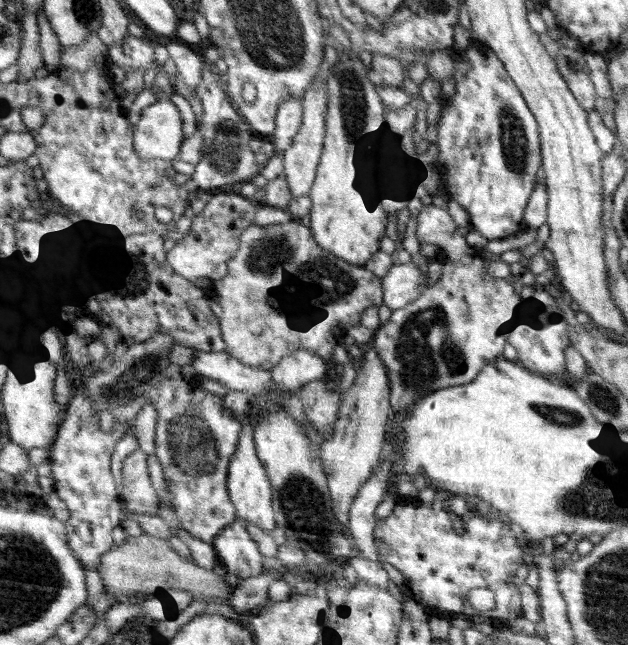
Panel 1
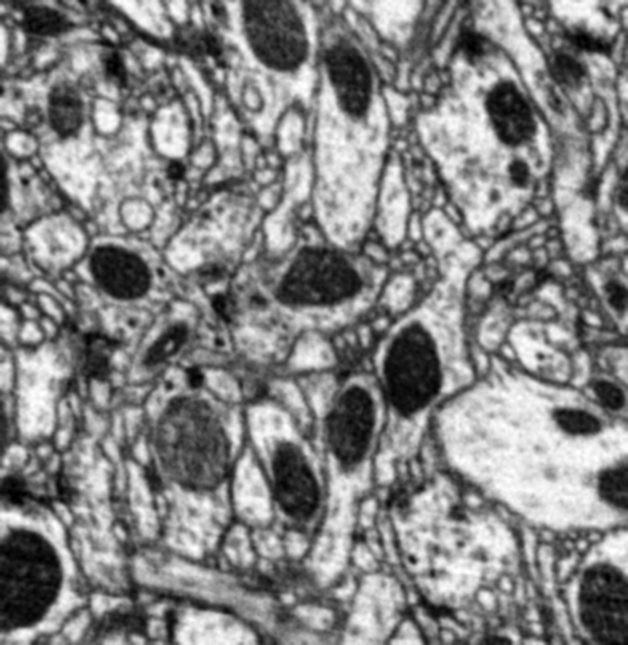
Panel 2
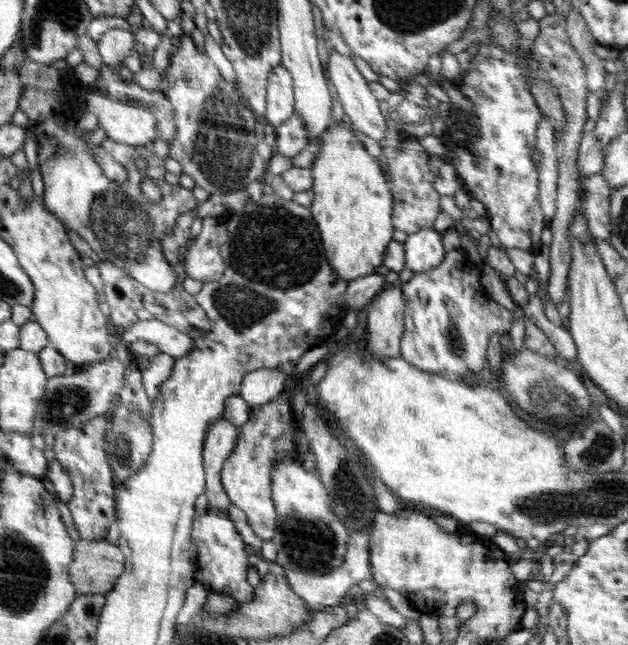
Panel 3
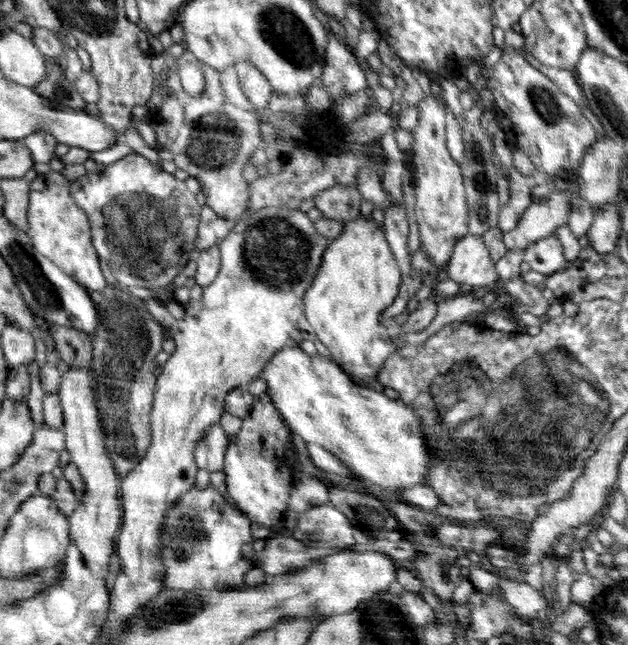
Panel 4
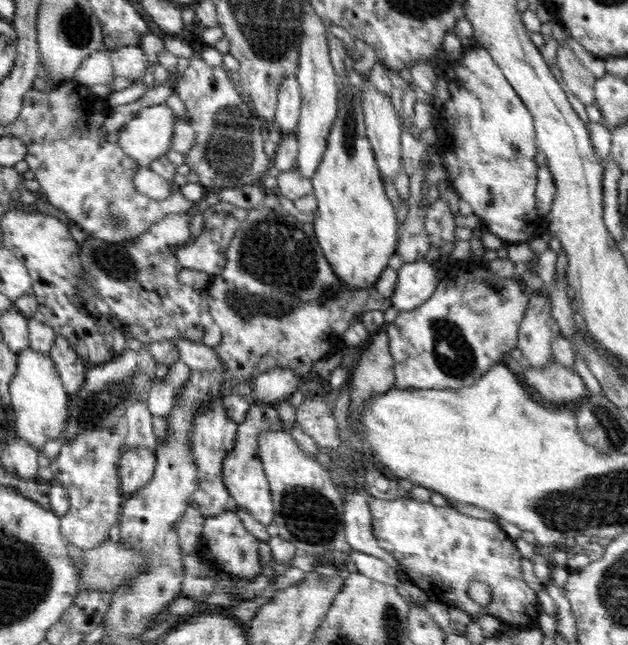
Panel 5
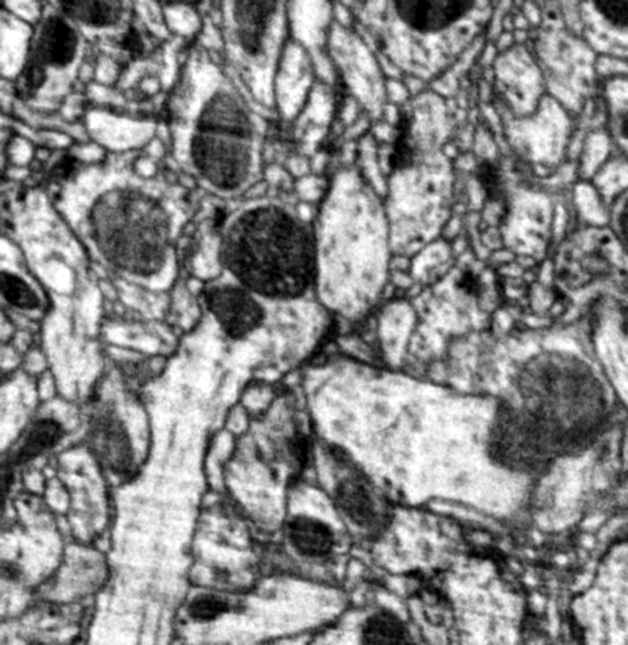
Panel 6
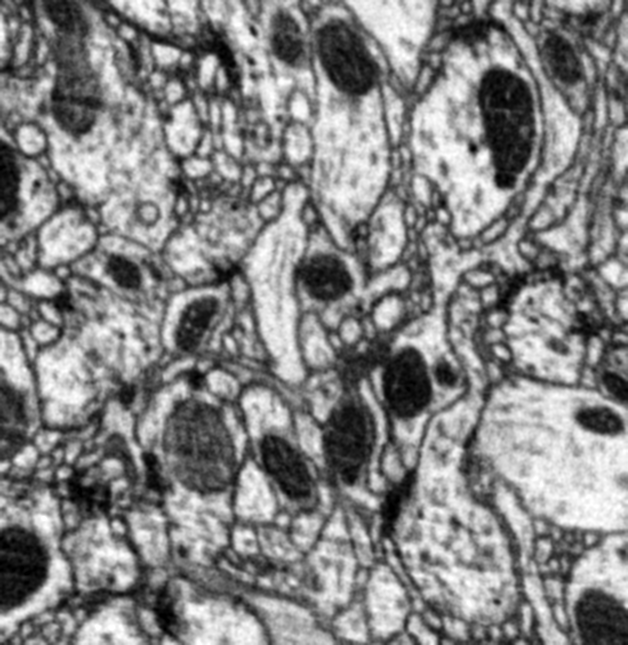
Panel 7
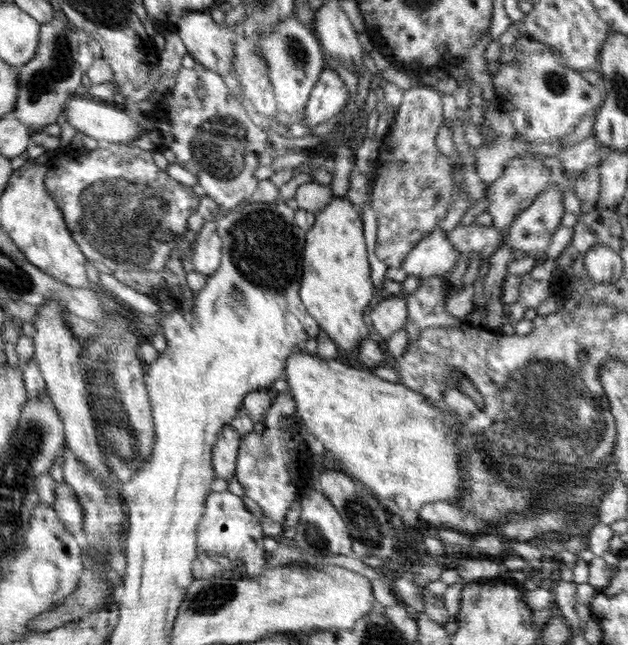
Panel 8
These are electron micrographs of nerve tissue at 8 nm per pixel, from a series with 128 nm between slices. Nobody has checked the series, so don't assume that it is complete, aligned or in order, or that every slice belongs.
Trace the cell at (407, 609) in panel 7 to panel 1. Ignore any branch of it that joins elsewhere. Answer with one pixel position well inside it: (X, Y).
(368, 627)

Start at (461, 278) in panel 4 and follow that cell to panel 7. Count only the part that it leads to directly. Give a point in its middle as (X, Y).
(390, 312)

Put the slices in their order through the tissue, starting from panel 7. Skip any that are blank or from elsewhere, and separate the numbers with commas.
7, 2, 1, 5, 3, 6, 8, 4

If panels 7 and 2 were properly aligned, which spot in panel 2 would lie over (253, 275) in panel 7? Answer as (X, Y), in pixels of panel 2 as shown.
(252, 269)

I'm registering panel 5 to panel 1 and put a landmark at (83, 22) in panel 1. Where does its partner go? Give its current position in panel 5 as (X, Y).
(80, 29)

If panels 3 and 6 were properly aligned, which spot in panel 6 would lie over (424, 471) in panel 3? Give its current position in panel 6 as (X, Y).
(426, 468)

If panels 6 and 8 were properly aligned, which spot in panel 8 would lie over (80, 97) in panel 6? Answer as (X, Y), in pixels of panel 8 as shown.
(81, 90)

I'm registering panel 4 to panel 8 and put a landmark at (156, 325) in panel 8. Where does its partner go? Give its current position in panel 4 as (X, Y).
(162, 334)

